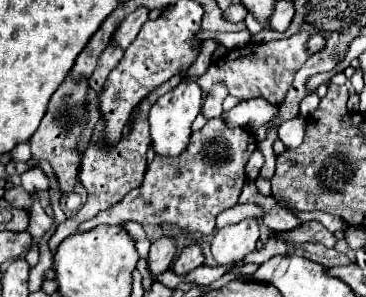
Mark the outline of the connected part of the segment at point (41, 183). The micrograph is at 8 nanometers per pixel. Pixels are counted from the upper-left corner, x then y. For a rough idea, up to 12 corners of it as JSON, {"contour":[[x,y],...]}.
{"contour":[[41,168],[21,174],[27,192],[49,188],[49,180]]}

